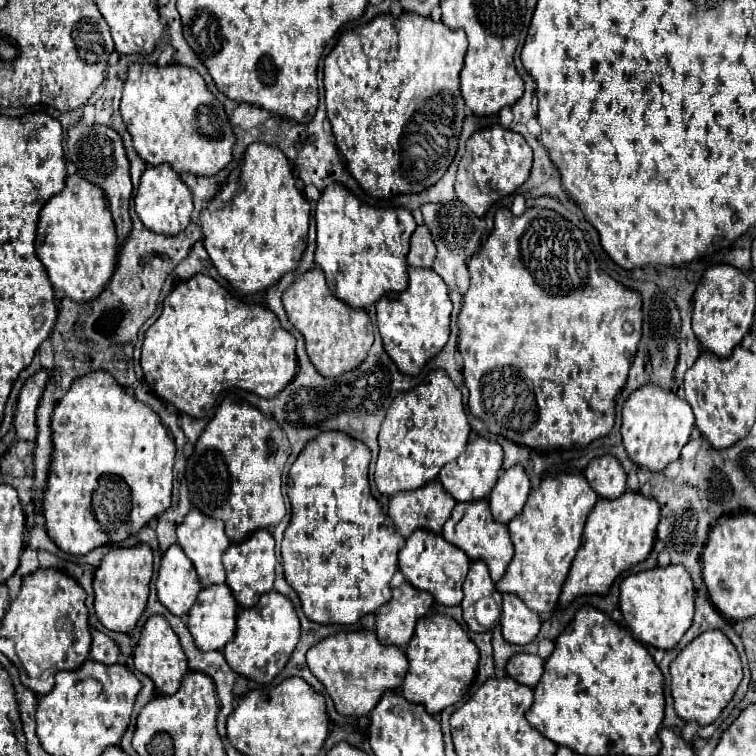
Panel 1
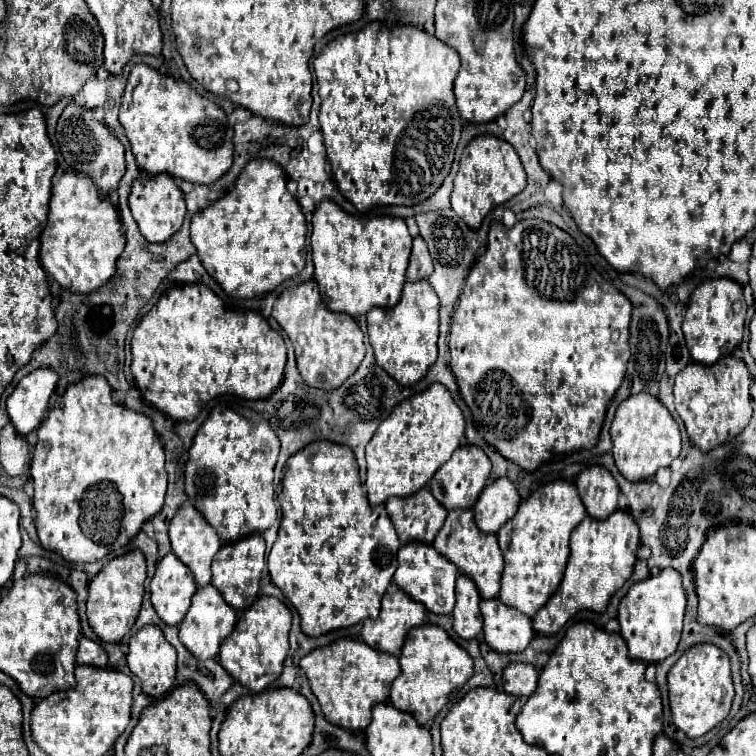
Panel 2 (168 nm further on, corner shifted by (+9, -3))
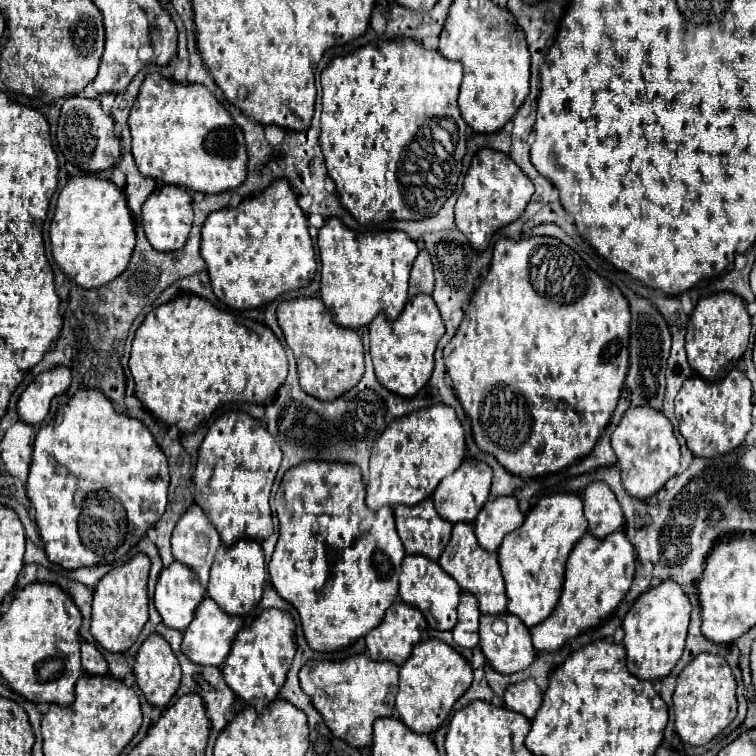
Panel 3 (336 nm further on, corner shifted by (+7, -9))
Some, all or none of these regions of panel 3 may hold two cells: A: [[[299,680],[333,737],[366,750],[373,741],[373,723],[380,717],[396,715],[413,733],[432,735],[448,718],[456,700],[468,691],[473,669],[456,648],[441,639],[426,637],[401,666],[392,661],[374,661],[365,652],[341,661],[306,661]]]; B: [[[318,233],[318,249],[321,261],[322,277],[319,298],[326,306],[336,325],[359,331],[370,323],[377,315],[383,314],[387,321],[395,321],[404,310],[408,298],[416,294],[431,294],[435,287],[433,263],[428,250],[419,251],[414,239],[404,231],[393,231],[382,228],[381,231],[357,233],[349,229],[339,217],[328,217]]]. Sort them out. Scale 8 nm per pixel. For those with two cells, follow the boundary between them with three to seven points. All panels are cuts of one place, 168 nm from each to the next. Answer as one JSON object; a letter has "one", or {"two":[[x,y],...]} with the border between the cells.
{"A":{"two":[[399,666],[398,685],[394,698],[394,711],[396,714]]},"B":{"two":[[419,251],[413,260],[408,276],[407,292],[409,297]]}}

